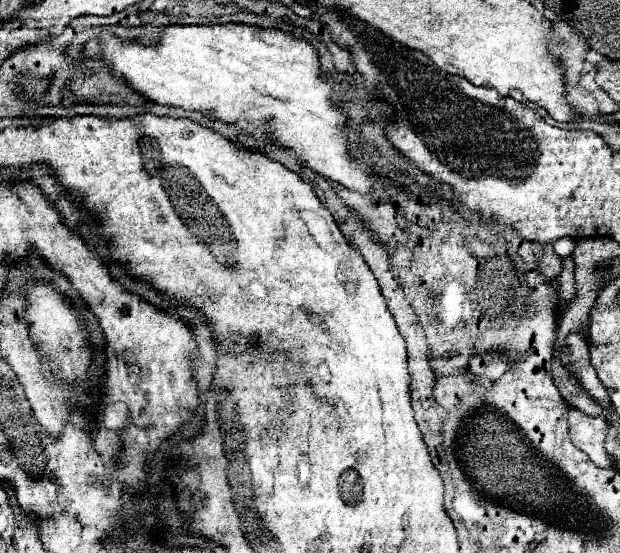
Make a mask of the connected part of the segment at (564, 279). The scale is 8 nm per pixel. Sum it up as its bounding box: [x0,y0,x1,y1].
[554,256,576,302]

